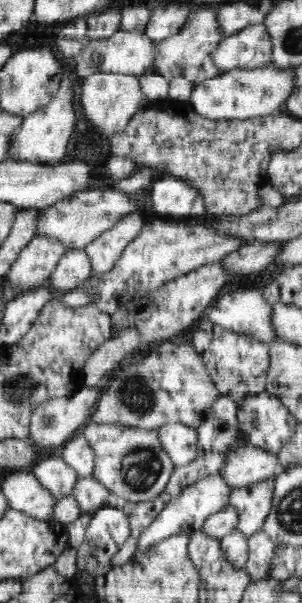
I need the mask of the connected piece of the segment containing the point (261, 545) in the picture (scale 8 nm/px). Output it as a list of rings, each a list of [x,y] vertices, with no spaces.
[[[262,530],[248,539],[248,560],[245,571],[251,580],[264,580],[270,575],[272,556],[277,544]]]

